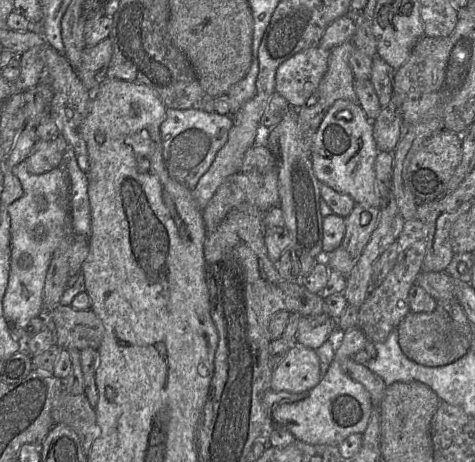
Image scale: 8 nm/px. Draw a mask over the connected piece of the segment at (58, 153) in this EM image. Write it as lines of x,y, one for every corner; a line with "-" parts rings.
61,135
50,141
37,140
25,161
28,172
39,175
62,166
68,147

